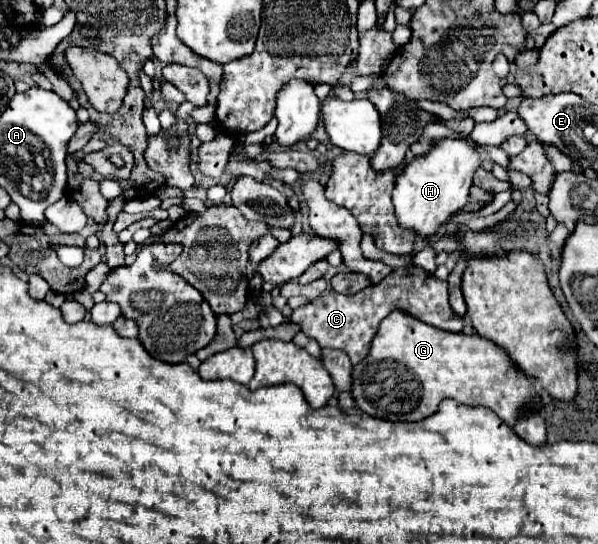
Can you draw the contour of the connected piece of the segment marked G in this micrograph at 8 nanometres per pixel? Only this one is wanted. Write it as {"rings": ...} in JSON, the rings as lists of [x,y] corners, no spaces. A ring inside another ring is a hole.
{"rings":[[[399,310],[391,312],[379,324],[379,332],[375,334],[375,340],[371,340],[367,358],[353,366],[351,396],[357,408],[361,408],[365,414],[391,422],[423,420],[437,410],[443,398],[453,398],[459,404],[467,404],[467,406],[487,406],[507,424],[513,424],[517,420],[519,410],[523,408],[529,406],[541,408],[541,402],[531,386],[531,380],[517,372],[509,356],[503,350],[499,350],[499,346],[495,346],[489,340],[483,340],[477,334],[465,336],[465,334],[453,334],[439,328],[431,328],[431,324],[423,324],[421,320],[415,320],[413,316],[407,316],[407,312],[399,312]]]}

